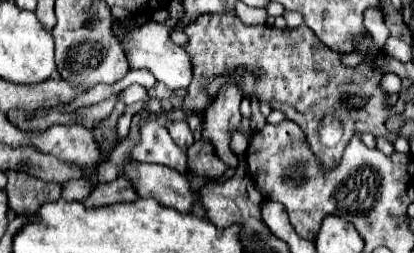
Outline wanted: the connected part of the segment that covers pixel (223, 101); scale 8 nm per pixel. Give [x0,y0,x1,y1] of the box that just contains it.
[202,87,242,168]

